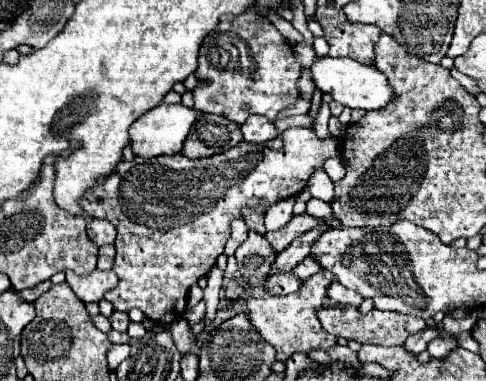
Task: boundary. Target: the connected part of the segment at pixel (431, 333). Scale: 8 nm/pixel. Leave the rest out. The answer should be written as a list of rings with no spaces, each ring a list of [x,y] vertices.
[[[426,329],[426,331],[422,331],[422,333],[416,333],[416,335],[412,335],[412,337],[408,337],[406,339],[406,343],[402,345],[406,351],[410,351],[412,355],[418,355],[418,353],[422,353],[424,349],[426,349],[426,345],[428,345],[428,341],[432,341],[434,337],[438,337],[438,333],[436,333],[436,329]]]

